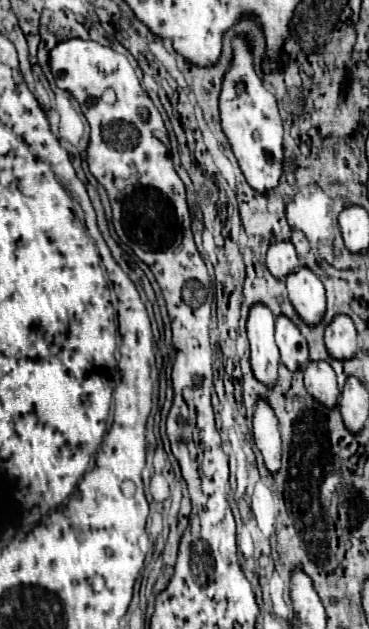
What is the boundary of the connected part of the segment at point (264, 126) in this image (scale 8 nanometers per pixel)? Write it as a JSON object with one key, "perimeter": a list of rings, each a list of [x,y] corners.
{"perimeter":[[[242,36],[234,38],[234,60],[224,76],[220,92],[220,116],[222,130],[232,146],[232,152],[240,164],[246,182],[260,194],[276,188],[284,170],[282,120],[274,94],[268,92],[264,82],[256,76],[250,46]]]}

